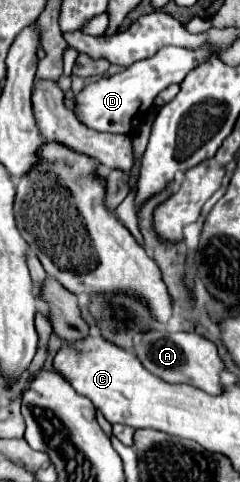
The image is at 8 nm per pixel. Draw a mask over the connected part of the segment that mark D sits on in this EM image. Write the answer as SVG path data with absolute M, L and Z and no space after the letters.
M162 47L156 55L136 61L116 75L100 77L98 81L86 85L78 95L74 95L74 115L80 119L82 125L90 129L134 135L146 113L152 109L156 95L168 85L180 83L192 69L192 65L196 65L196 61L204 57L204 53L206 49L200 49L200 53L188 53L182 47Z

